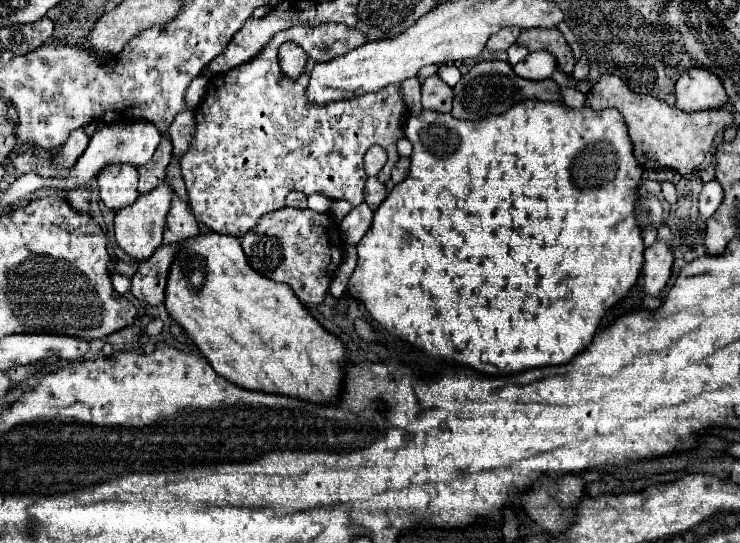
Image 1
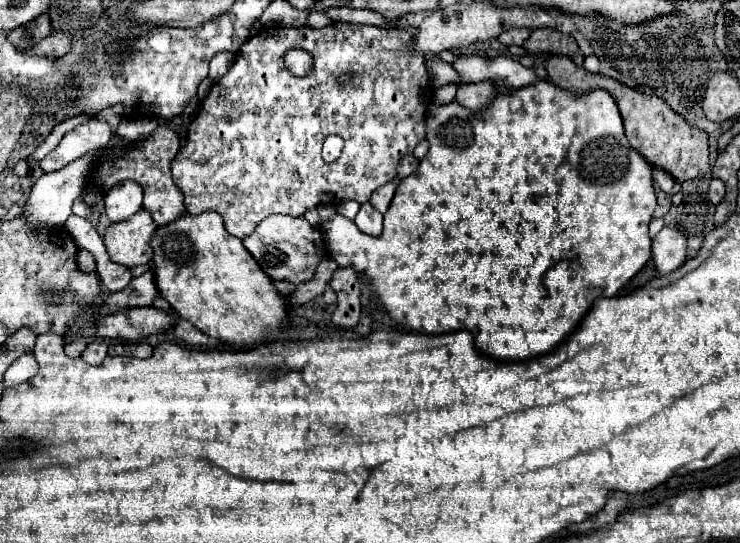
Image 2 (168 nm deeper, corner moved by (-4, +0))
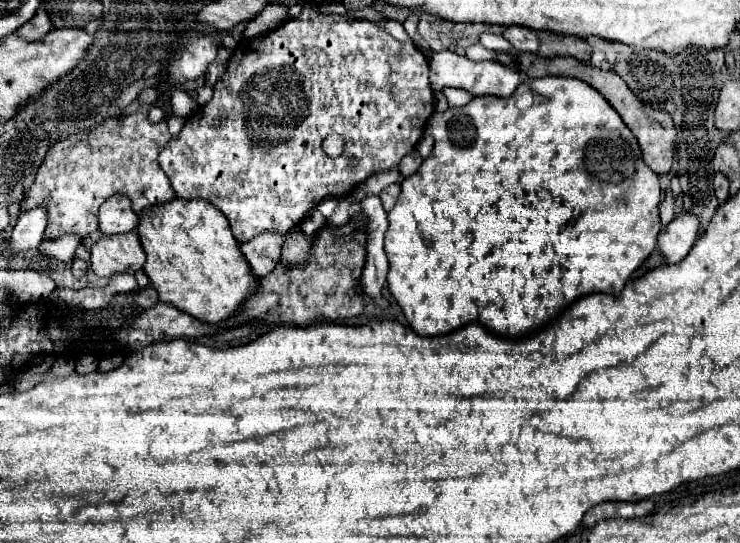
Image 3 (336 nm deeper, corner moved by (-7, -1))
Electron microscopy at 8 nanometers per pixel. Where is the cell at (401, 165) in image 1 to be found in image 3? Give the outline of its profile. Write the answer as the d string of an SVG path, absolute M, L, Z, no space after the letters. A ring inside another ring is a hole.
M414 149L414 151L410 151L406 157L402 157L402 161L400 161L400 173L404 175L404 177L410 177L410 175L414 175L416 171L418 171L418 167L420 167L420 163L422 163L422 157L420 157L420 153Z

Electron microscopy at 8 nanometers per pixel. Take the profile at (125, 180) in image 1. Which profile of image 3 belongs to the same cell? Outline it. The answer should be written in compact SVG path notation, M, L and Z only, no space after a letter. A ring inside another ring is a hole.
M126 197L106 199L98 211L98 219L98 227L104 235L130 233L138 227L138 215L130 209L130 201L126 201Z

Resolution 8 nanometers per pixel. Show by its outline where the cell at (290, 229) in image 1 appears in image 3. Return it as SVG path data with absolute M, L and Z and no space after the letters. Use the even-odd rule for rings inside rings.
M264 233L240 245L240 251L250 265L250 271L256 277L264 277L264 273L270 273L270 269L274 269L276 261L280 259L280 249L284 239L286 239L284 235L274 237L272 233Z

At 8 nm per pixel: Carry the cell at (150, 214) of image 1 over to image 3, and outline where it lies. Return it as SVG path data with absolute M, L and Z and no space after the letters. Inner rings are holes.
M136 231L126 233L126 235L102 235L90 249L90 269L98 275L98 277L112 277L114 273L136 273L138 269L142 269L146 255L142 253L142 245L138 241Z

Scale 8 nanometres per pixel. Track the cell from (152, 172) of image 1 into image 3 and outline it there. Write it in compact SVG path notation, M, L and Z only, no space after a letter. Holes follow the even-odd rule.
M140 107L130 115L108 117L94 129L68 135L48 149L34 185L20 201L20 211L46 207L46 239L58 239L68 233L84 239L98 229L98 207L112 195L126 195L136 213L144 207L166 203L174 199L174 189L158 165L158 153L170 137L166 121L152 123L148 119L148 107Z

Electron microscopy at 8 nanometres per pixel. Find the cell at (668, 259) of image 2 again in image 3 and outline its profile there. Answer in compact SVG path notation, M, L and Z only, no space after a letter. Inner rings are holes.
M692 213L676 215L658 235L658 247L666 255L668 263L682 261L692 249L700 233L700 221Z

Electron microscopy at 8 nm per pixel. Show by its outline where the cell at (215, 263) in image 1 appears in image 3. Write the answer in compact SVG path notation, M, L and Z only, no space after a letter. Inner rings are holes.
M174 197L168 203L145 208L140 213L138 237L146 253L144 273L148 275L152 287L158 291L160 301L170 303L200 321L208 321L214 325L228 321L238 311L242 301L246 301L246 297L250 297L250 293L254 291L256 277L250 273L250 269L246 269L246 261L242 261L238 241L234 239L226 217L220 209L204 199L184 201L180 197Z

